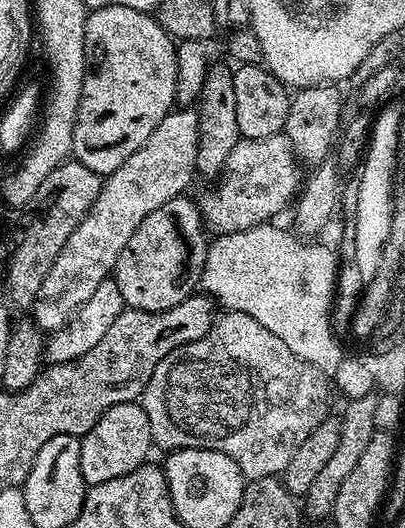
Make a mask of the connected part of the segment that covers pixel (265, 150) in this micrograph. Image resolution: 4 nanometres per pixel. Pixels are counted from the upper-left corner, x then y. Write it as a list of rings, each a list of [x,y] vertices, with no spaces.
[[[284,132],[263,140],[242,138],[231,148],[231,156],[227,156],[227,164],[214,185],[218,186],[199,198],[204,225],[220,235],[237,233],[276,219],[276,214],[285,205],[289,206],[298,193],[303,174],[297,171],[297,166],[297,152]]]

